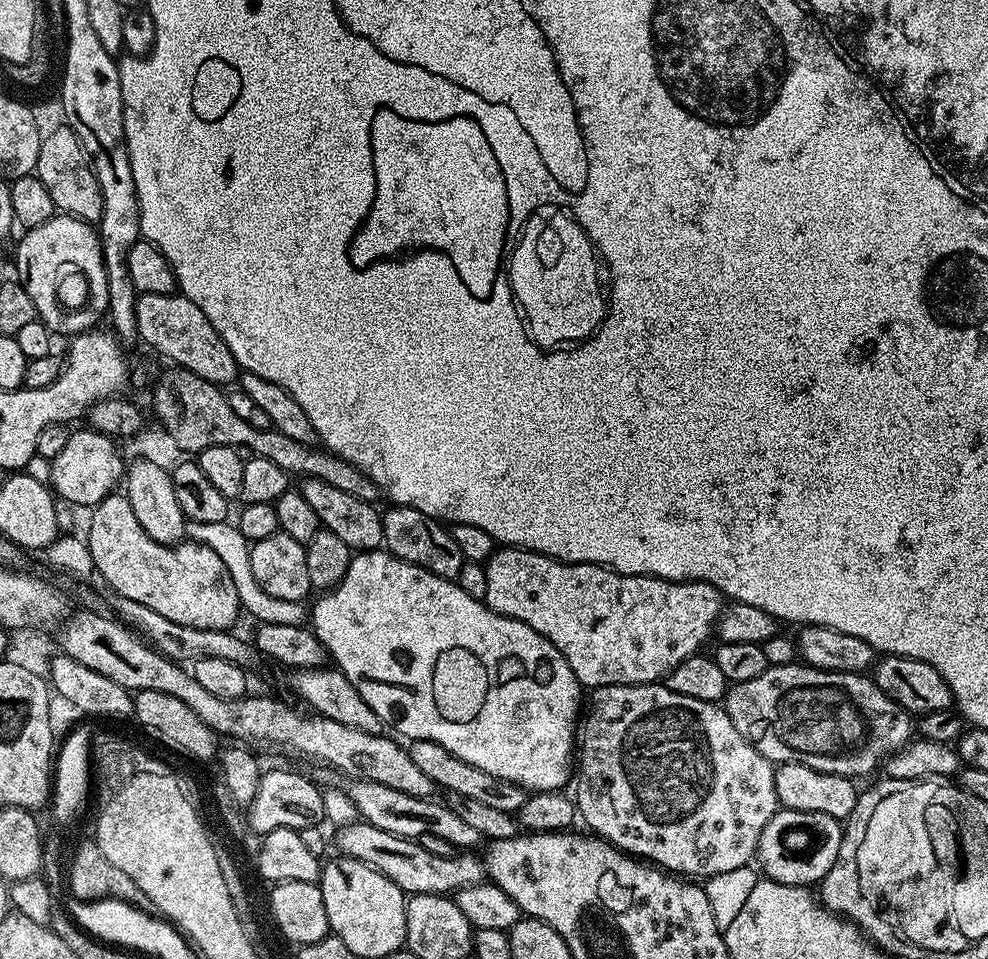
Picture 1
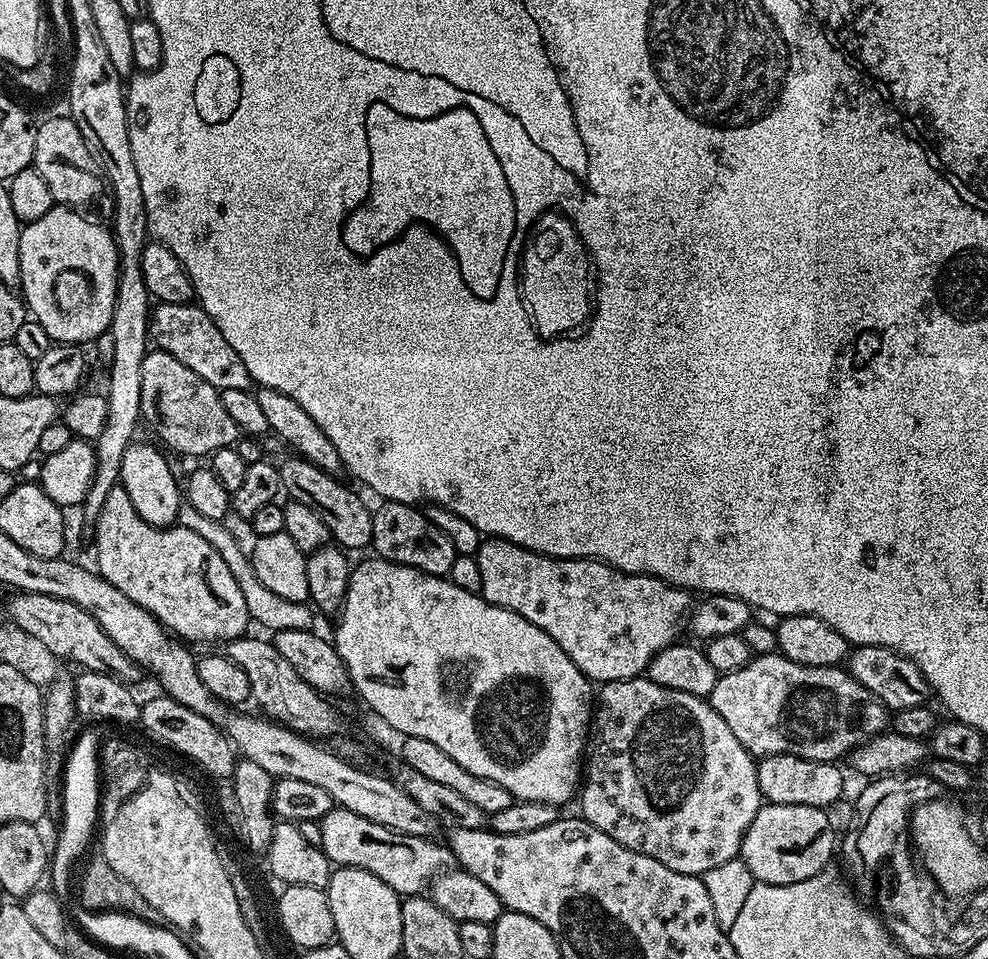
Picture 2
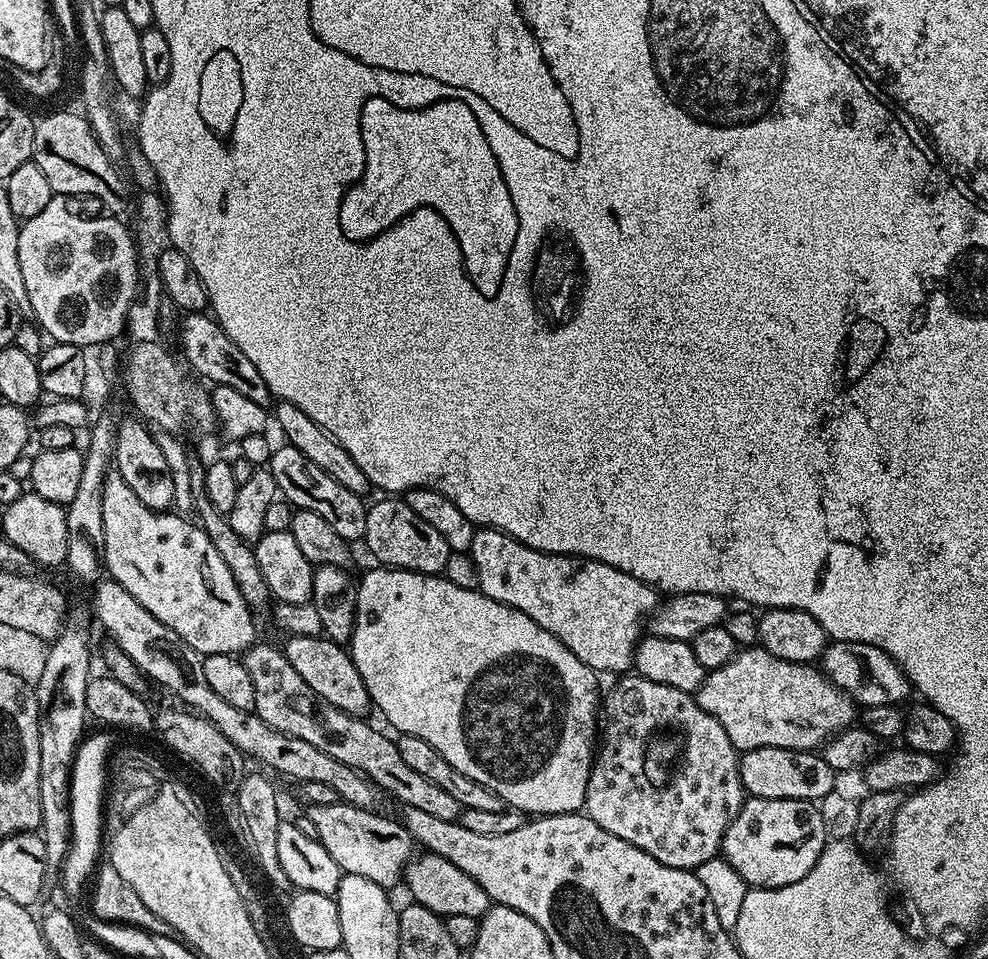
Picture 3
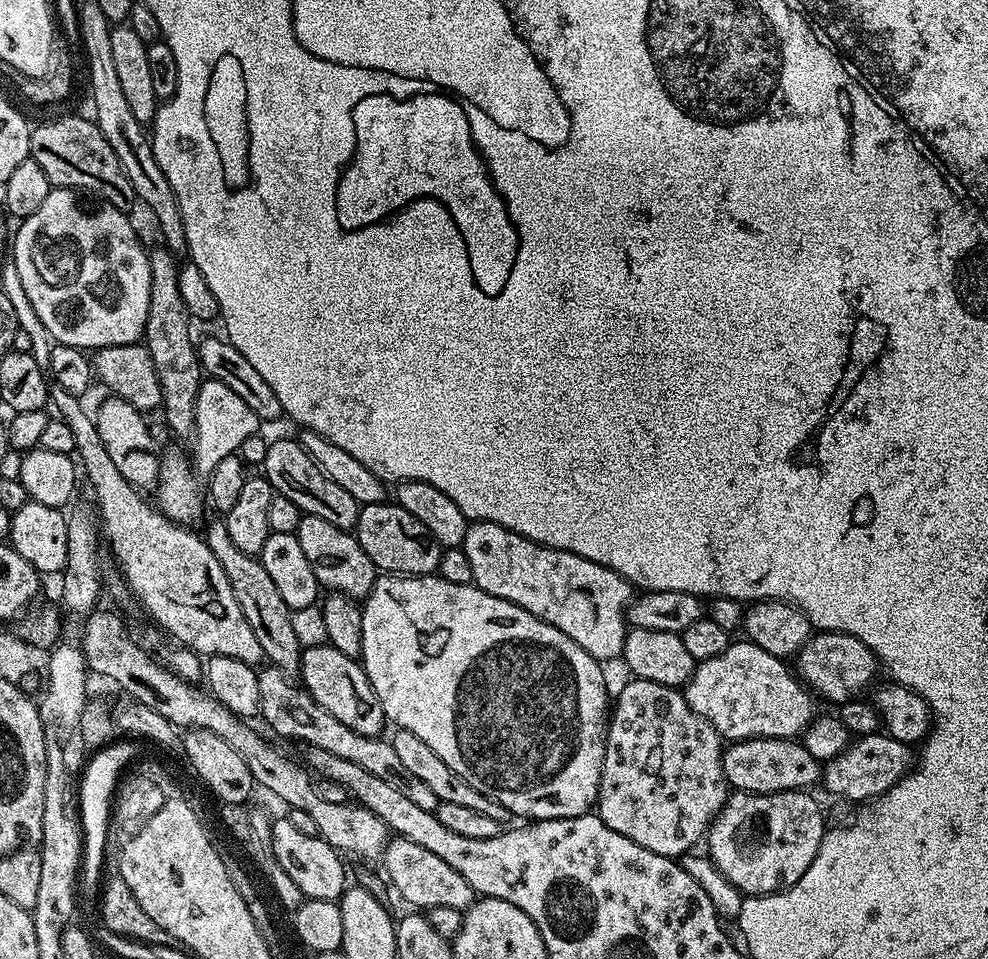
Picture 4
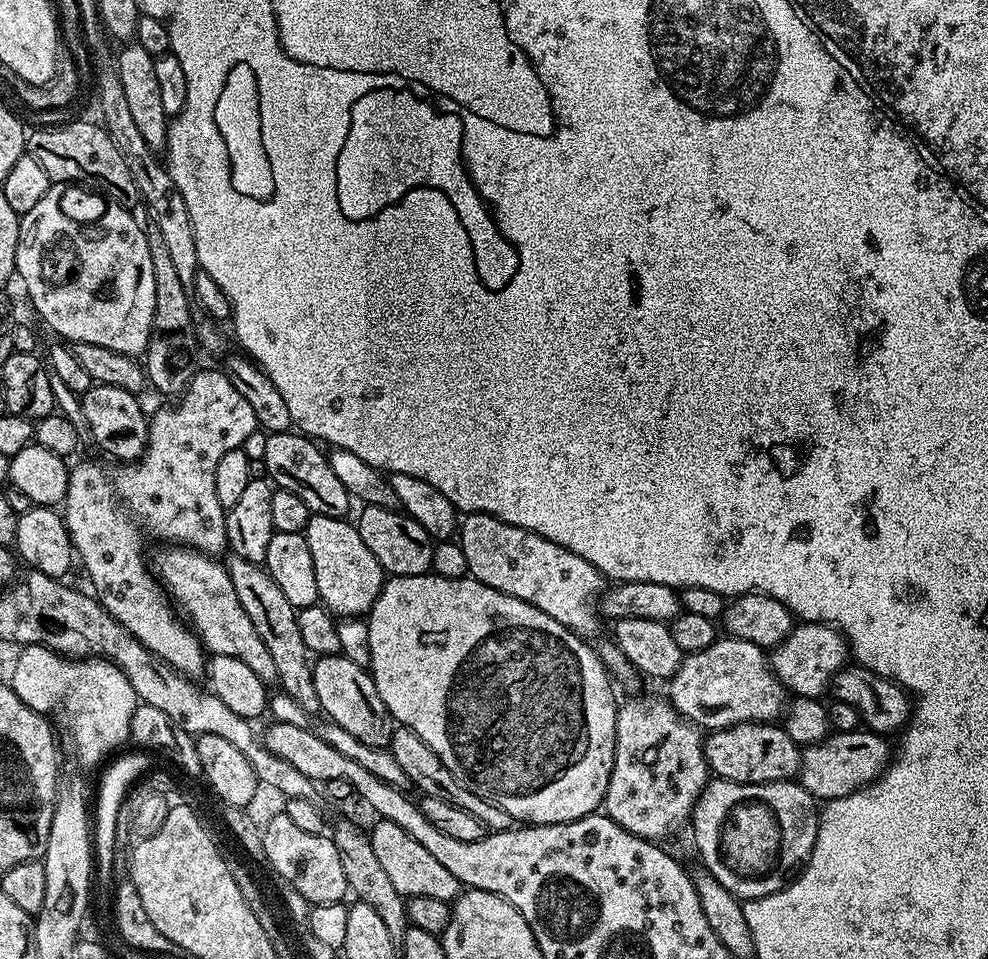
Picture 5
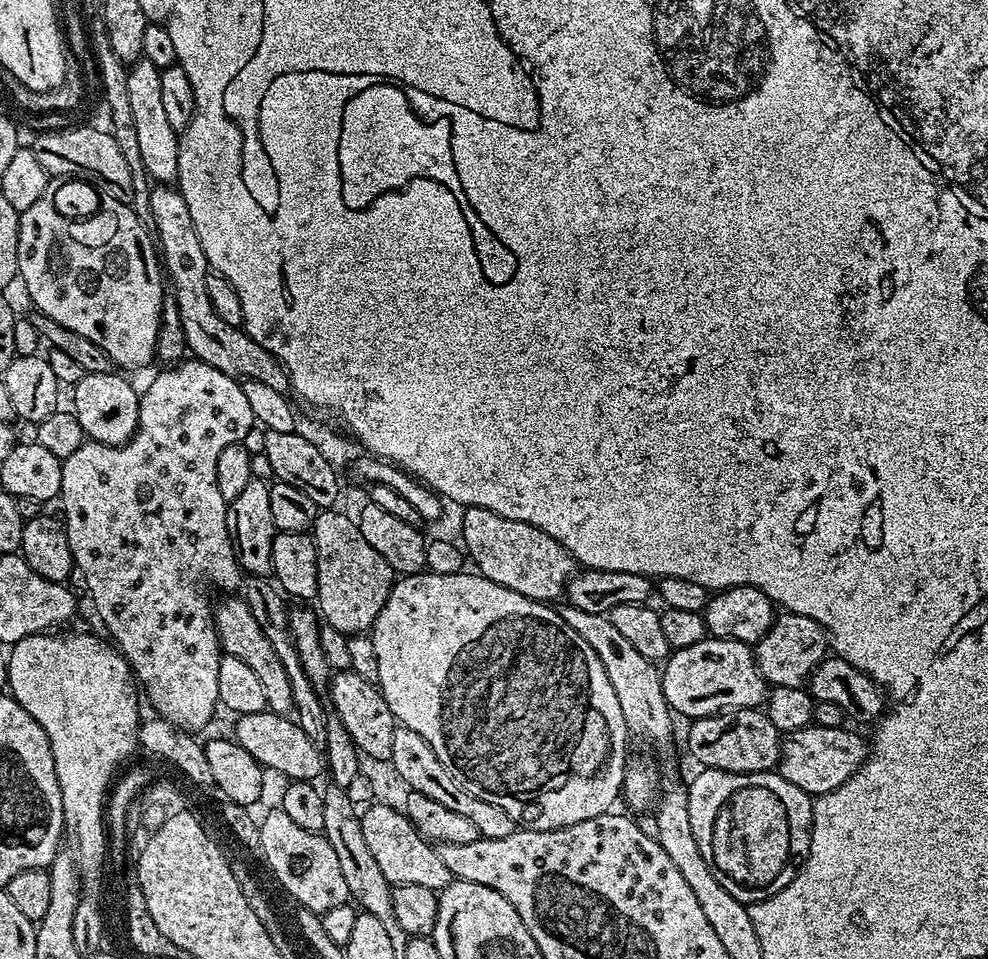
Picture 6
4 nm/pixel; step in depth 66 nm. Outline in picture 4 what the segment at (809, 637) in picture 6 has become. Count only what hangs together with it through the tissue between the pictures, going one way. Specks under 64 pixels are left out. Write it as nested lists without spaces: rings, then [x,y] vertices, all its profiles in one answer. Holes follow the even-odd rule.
[[[817,631],[794,657],[797,677],[817,697],[825,696],[826,699],[833,700],[833,705],[836,706],[845,704],[847,700],[863,697],[864,691],[877,683],[876,668],[878,669],[878,661],[870,646],[845,632]]]

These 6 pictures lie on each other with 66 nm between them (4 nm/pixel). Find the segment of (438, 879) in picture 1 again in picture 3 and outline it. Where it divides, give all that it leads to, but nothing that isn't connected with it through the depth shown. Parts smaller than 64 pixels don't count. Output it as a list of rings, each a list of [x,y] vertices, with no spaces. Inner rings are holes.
[[[343,802],[309,803],[306,814],[314,822],[317,839],[326,846],[330,858],[338,862],[341,873],[370,878],[370,882],[386,890],[392,890],[396,883],[401,883],[404,869],[414,856],[414,841],[399,819],[391,820],[388,816],[379,816],[379,811]]]

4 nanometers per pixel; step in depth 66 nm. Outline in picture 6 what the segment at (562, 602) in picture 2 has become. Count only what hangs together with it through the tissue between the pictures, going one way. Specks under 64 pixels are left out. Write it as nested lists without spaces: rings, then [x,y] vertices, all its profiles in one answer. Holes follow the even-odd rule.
[[[464,508],[464,517],[460,520],[460,536],[466,556],[472,560],[475,571],[486,577],[490,582],[498,582],[498,586],[506,586],[518,594],[531,600],[541,602],[556,602],[565,595],[569,580],[574,575],[574,561],[572,555],[558,543],[550,534],[538,530],[538,526],[530,526],[530,522],[518,522],[514,518],[502,518],[502,514],[494,514],[494,510],[485,508]]]

